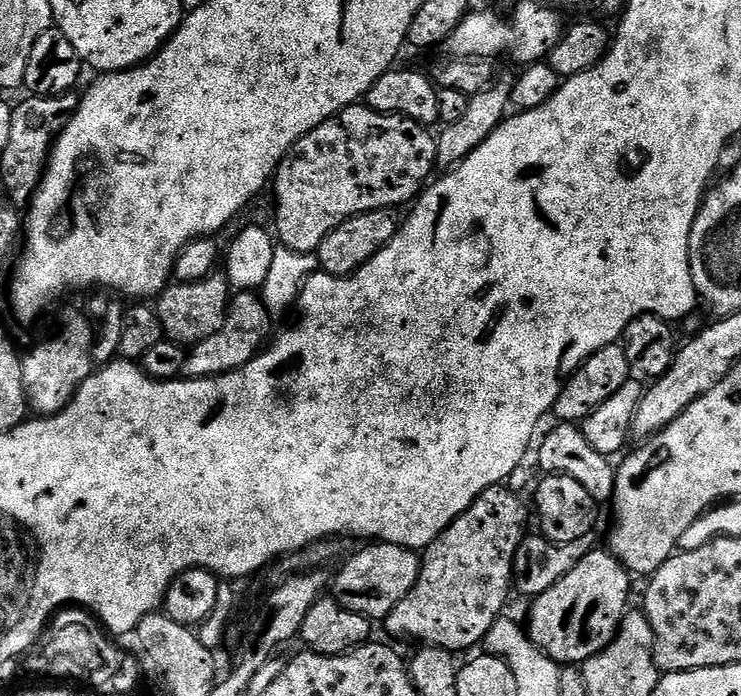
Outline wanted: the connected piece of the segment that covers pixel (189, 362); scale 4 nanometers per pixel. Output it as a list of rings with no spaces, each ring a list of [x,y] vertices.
[[[236,292],[229,299],[226,322],[222,322],[222,330],[218,330],[218,334],[206,338],[206,342],[195,345],[188,352],[183,375],[189,380],[201,380],[207,376],[221,376],[246,366],[246,362],[254,359],[265,347],[269,339],[268,327],[272,321],[273,317],[256,292]]]

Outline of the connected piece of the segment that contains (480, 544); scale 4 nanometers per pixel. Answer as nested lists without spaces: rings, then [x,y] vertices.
[[[497,486],[487,488],[477,500],[472,503],[468,509],[458,519],[449,526],[442,535],[440,535],[433,544],[423,549],[422,559],[420,562],[420,573],[418,574],[418,582],[414,586],[414,590],[410,590],[410,594],[406,594],[406,598],[402,598],[402,602],[398,602],[398,606],[394,606],[394,610],[388,616],[384,617],[382,627],[392,636],[405,636],[408,640],[417,640],[415,643],[420,646],[430,648],[445,648],[447,652],[453,654],[461,654],[467,648],[472,648],[483,641],[484,635],[490,630],[490,626],[494,626],[494,622],[500,619],[505,611],[504,603],[508,600],[508,592],[513,591],[512,587],[512,563],[514,562],[514,554],[516,547],[526,535],[524,529],[524,504],[508,489],[508,486]]]

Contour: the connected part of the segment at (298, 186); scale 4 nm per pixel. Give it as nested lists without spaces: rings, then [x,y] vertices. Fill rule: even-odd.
[[[357,102],[351,108],[343,108],[336,116],[331,116],[326,122],[322,122],[322,126],[318,126],[314,130],[310,130],[310,134],[306,134],[300,141],[293,146],[284,159],[280,161],[280,166],[276,170],[274,177],[274,188],[276,184],[276,228],[274,227],[274,236],[283,247],[292,251],[315,254],[322,246],[322,238],[326,238],[338,226],[342,226],[342,222],[346,222],[351,216],[357,216],[360,212],[377,212],[383,208],[396,210],[399,204],[407,205],[409,202],[415,201],[419,197],[422,189],[429,183],[430,177],[433,175],[432,168],[437,167],[436,162],[436,136],[433,135],[425,125],[414,122],[405,116],[387,116],[381,112],[376,112],[373,108],[365,106],[363,103]]]

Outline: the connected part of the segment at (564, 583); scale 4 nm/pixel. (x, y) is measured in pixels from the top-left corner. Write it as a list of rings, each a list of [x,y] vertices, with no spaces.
[[[593,550],[570,570],[550,590],[546,590],[540,596],[531,601],[532,609],[528,612],[528,624],[526,631],[528,636],[546,653],[554,663],[561,666],[582,666],[591,656],[597,656],[616,637],[620,624],[624,621],[625,614],[630,611],[628,595],[632,592],[632,580],[627,568],[618,562],[618,558],[611,551]]]

